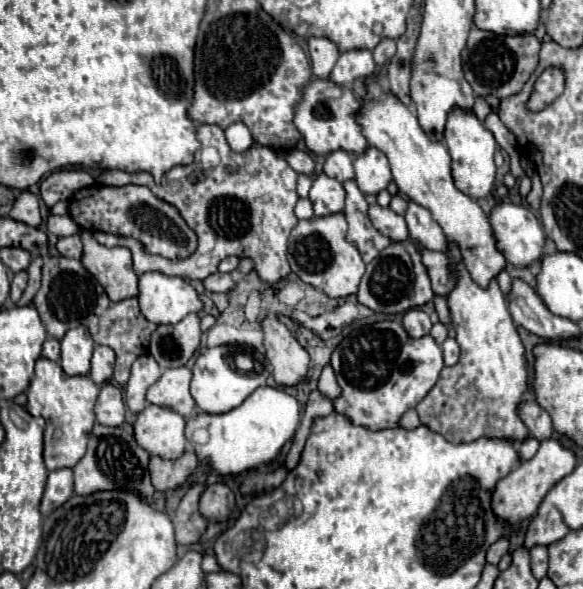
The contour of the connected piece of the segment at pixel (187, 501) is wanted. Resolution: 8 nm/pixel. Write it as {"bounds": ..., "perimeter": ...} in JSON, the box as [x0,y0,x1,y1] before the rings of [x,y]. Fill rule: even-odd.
{"bounds":[175,484,209,544],"perimeter":[[[191,484],[175,510],[175,540],[177,544],[195,544],[207,530],[209,520],[199,514],[199,498],[207,490],[207,484]]]}

